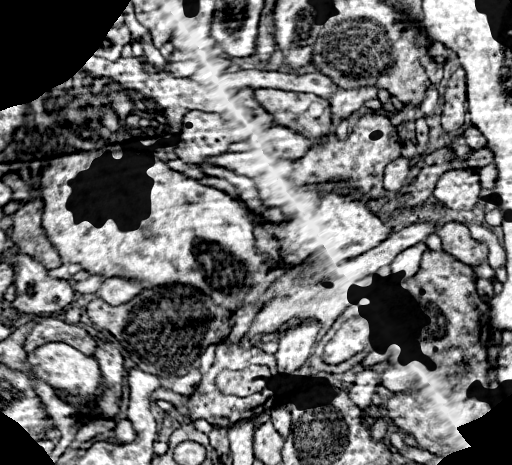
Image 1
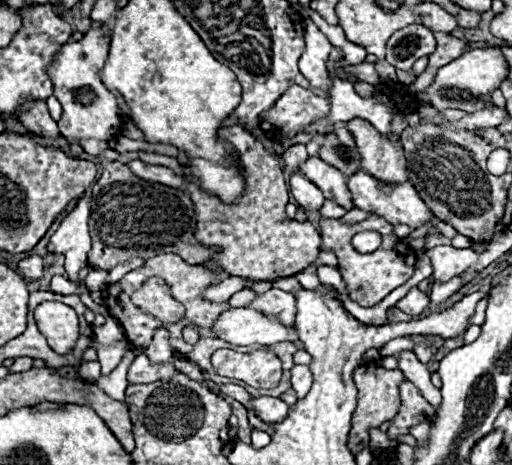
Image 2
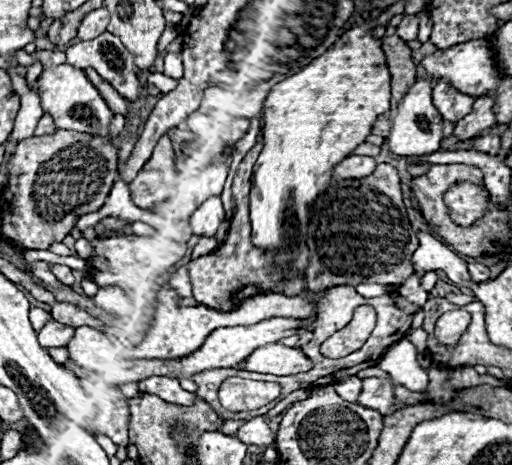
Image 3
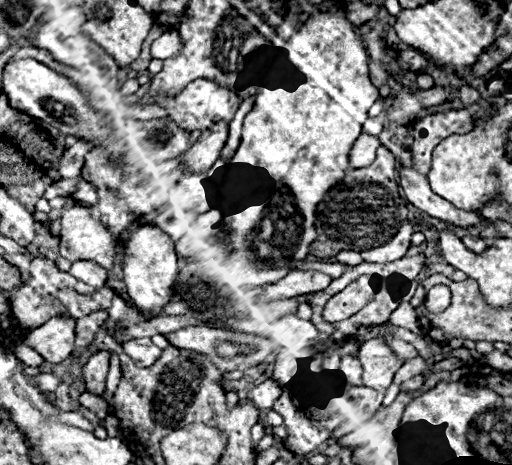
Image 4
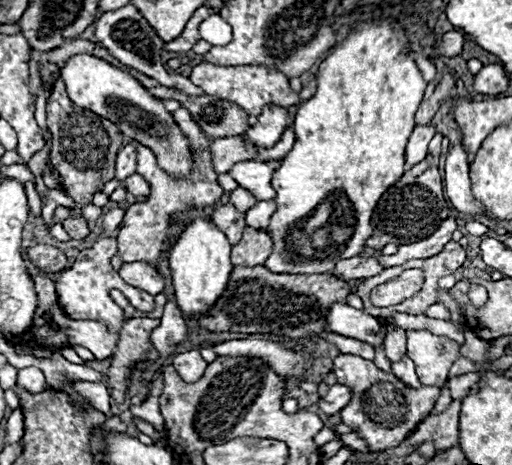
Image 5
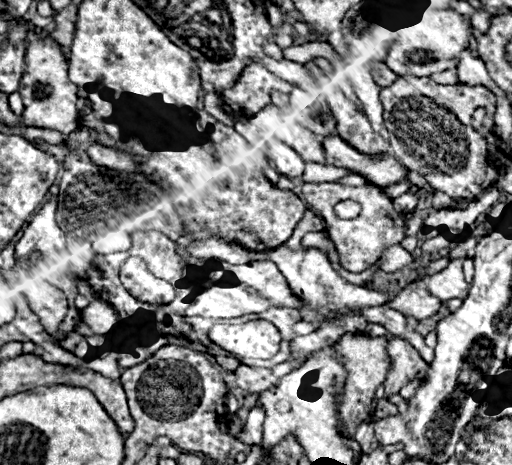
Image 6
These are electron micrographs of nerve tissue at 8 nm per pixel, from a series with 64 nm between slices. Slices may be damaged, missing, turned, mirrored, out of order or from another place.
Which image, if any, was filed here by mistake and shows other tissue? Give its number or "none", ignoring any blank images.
none

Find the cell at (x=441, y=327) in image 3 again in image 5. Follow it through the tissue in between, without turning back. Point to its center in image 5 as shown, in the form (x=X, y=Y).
(x=476, y=295)

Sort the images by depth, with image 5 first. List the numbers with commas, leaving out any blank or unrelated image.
5, 4, 1, 3, 6, 2

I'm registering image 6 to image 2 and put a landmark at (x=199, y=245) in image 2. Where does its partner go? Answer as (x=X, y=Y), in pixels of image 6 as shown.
(x=184, y=219)

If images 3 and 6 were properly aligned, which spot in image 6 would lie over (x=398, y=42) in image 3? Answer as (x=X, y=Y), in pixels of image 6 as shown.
(x=66, y=7)

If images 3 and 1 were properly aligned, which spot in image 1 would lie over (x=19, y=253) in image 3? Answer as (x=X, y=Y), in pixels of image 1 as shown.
(x=441, y=75)

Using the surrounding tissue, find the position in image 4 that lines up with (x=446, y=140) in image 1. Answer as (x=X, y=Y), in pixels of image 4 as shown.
(x=30, y=292)

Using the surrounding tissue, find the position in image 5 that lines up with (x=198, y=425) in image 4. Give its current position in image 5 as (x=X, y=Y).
(x=247, y=438)

